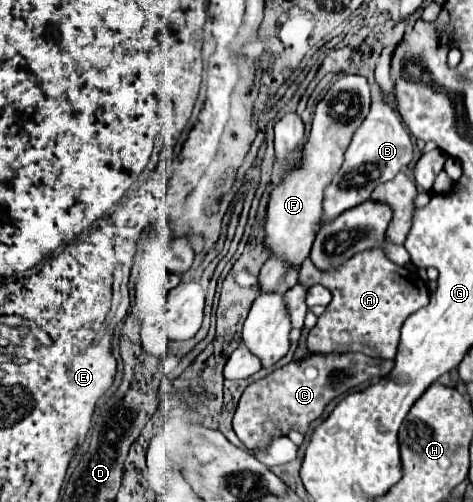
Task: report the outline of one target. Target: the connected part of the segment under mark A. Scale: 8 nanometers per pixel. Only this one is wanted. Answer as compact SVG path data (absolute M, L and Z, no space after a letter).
M381 246L371 248L367 252L355 254L351 260L347 260L343 266L331 272L321 272L313 266L313 262L307 258L301 266L301 284L323 284L327 290L331 290L333 300L325 310L325 316L321 316L311 328L307 338L307 348L315 354L327 354L327 352L365 352L367 356L379 356L379 358L395 358L397 344L399 344L399 330L405 322L405 318L419 308L429 304L429 290L427 284L419 278L417 272L401 268L393 264Z

